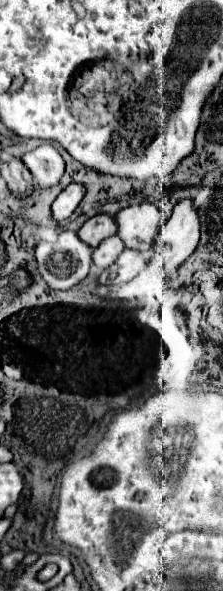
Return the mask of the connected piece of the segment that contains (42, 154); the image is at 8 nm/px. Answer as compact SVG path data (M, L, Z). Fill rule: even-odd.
M42 144L34 148L32 152L22 156L24 164L30 168L30 172L36 176L38 186L54 186L58 184L62 172L64 172L64 158L52 144Z

